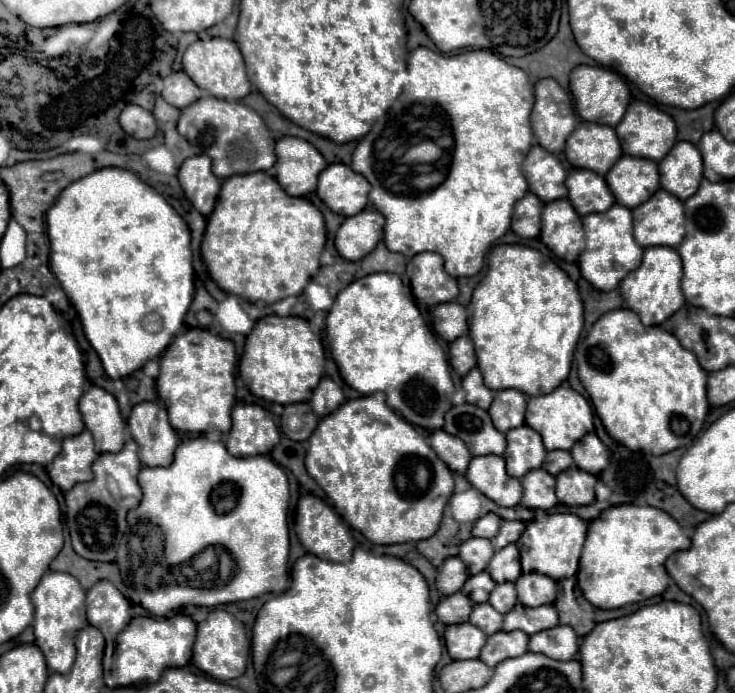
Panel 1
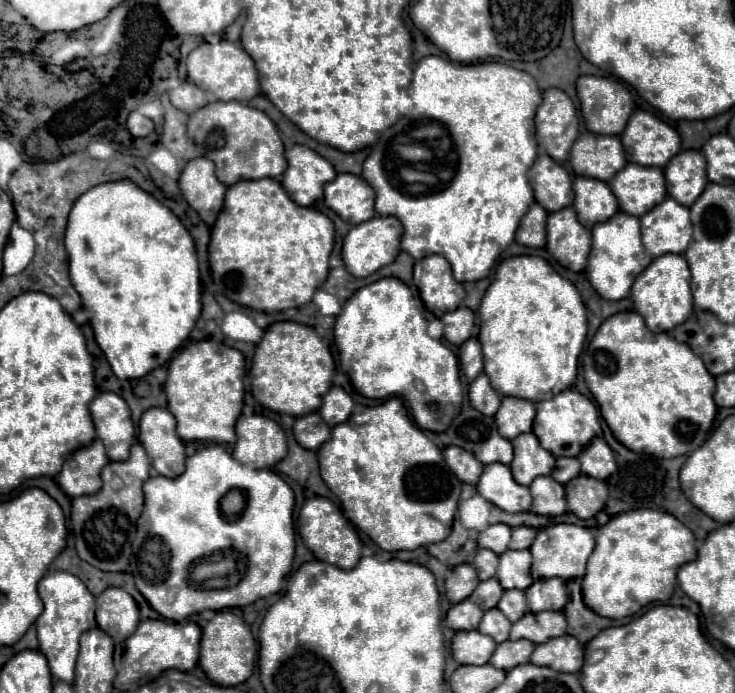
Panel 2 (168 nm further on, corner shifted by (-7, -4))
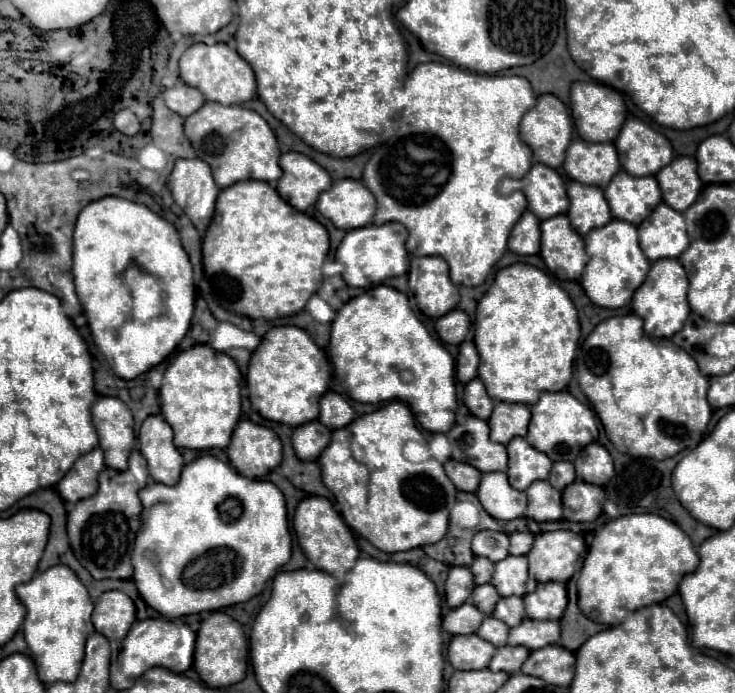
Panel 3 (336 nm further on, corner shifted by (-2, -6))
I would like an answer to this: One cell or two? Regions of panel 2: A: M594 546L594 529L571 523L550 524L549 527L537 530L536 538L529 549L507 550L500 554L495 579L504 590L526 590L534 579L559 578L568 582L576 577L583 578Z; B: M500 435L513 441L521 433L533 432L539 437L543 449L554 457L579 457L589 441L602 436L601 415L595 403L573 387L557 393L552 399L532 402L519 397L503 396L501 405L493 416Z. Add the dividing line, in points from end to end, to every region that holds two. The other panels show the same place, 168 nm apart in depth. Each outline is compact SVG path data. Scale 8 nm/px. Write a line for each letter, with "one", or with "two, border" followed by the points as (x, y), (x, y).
A: two, border (529, 549), (532, 560), (530, 571), (534, 578)
B: two, border (535, 402), (535, 414), (531, 425), (532, 431)

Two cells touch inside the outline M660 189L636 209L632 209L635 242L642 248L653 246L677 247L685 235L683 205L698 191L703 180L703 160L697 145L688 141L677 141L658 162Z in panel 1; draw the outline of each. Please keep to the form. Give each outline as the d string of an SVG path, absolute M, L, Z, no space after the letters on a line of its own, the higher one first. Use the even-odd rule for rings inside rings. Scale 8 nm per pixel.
M677 141L658 162L660 188L685 202L698 191L703 180L703 160L697 145Z
M660 188L636 209L632 209L635 242L642 248L653 246L677 247L685 235L685 215L683 215L684 202L671 193Z

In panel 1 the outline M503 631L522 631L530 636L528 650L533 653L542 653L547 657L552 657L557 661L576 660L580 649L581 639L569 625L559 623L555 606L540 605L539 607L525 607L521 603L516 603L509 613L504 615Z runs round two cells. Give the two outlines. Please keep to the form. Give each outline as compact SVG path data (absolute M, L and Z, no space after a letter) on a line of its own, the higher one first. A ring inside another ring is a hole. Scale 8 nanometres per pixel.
M516 603L509 613L504 615L503 631L522 631L531 636L544 629L552 629L560 625L555 606L540 605L539 607L525 607Z
M556 625L552 629L544 629L529 638L528 650L542 653L557 661L576 660L581 639L569 625Z

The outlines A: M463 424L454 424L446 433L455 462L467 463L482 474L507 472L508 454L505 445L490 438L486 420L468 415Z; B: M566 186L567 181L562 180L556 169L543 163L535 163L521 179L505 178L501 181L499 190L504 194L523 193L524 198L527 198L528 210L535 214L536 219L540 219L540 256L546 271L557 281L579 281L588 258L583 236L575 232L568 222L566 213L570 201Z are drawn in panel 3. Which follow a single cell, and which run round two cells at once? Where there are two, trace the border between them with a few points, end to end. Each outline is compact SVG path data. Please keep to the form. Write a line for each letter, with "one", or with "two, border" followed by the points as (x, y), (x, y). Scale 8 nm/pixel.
A: one
B: two, border (565, 214), (556, 214), (553, 217), (544, 218), (540, 221)

